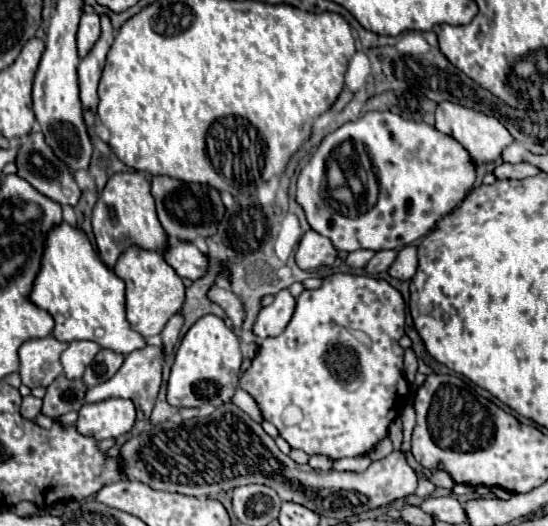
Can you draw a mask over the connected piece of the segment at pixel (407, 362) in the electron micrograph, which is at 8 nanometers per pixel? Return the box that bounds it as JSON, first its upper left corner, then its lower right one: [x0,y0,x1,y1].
[403,348,418,383]

